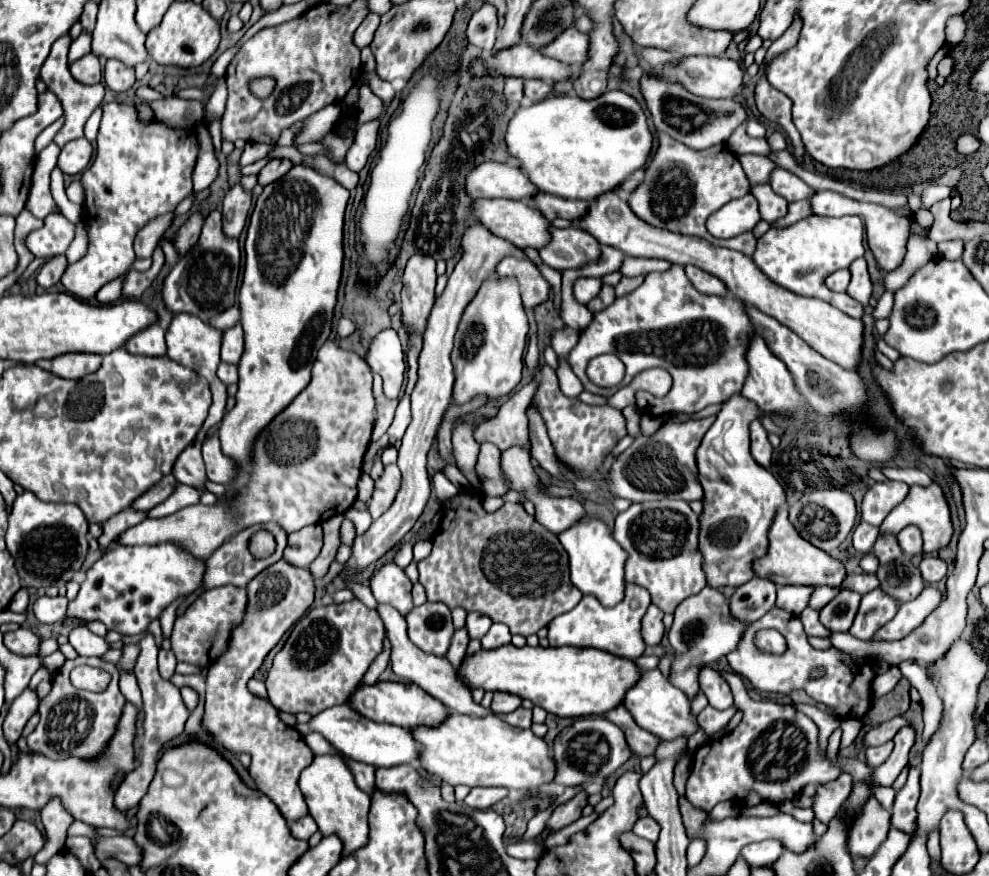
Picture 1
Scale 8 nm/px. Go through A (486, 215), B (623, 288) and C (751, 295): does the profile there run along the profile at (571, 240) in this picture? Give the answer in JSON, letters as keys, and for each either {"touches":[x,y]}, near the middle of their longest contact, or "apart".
{"A":{"touches":[550,241]},"B":"apart","C":{"touches":[591,234]}}

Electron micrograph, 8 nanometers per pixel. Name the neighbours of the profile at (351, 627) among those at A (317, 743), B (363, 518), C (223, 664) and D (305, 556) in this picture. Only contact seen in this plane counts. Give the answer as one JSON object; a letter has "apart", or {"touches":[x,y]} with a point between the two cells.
{"A":"apart","B":"apart","C":{"touches":[301,616]},"D":"apart"}

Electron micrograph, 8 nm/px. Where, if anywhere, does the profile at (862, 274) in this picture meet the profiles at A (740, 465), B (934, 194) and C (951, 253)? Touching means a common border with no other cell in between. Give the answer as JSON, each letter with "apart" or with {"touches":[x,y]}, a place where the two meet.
{"A":"apart","B":"apart","C":"apart"}

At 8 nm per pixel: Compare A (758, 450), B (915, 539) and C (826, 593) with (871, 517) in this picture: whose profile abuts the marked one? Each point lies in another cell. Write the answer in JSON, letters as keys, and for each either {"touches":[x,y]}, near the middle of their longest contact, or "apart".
{"A":"apart","B":"apart","C":"apart"}

